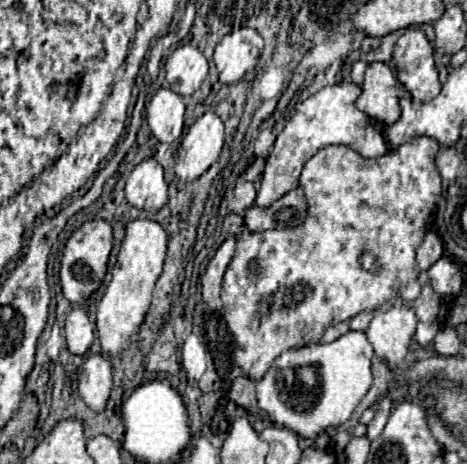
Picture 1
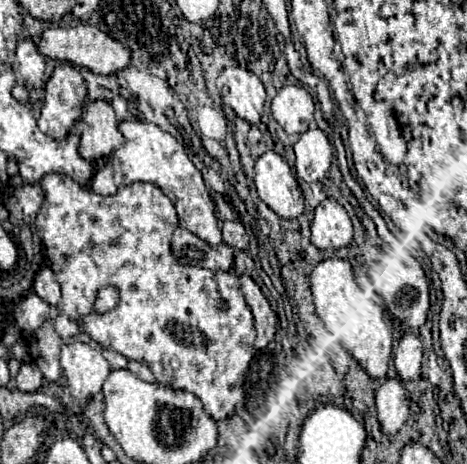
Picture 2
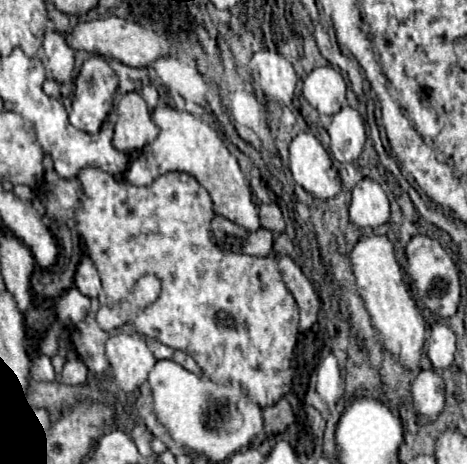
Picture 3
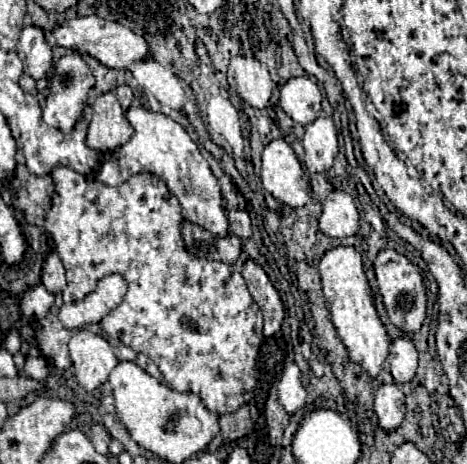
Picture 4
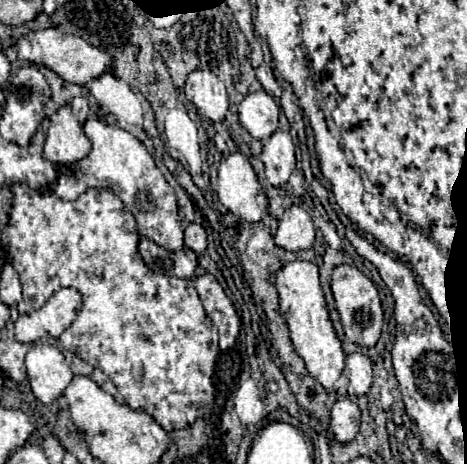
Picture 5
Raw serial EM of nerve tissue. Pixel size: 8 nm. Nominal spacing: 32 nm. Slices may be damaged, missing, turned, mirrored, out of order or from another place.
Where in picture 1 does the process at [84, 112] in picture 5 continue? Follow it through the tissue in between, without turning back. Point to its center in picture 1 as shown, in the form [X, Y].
[357, 71]

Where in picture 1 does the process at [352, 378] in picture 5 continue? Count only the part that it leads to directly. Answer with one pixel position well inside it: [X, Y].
[80, 333]

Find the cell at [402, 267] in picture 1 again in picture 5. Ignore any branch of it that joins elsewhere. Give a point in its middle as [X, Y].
[149, 333]

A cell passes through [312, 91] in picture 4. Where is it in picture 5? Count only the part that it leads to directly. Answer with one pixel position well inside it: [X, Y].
[259, 114]

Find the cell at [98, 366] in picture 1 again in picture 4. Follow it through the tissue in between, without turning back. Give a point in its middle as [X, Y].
[390, 405]

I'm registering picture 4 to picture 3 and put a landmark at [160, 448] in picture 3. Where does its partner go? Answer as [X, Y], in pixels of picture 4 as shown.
[117, 449]

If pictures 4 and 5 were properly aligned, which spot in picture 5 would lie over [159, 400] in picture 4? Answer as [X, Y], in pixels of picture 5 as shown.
[114, 415]

